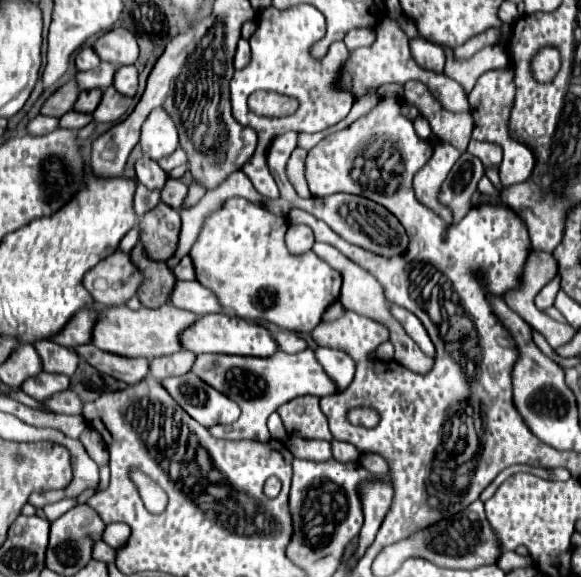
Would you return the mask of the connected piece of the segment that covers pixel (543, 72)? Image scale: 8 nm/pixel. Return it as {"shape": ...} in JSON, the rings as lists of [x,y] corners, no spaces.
{"shape":[[[543,46],[531,58],[531,74],[539,84],[545,84],[557,76],[561,68],[561,52],[553,46]]]}

